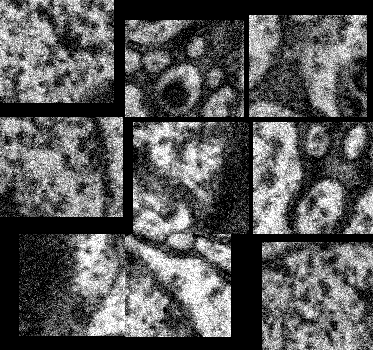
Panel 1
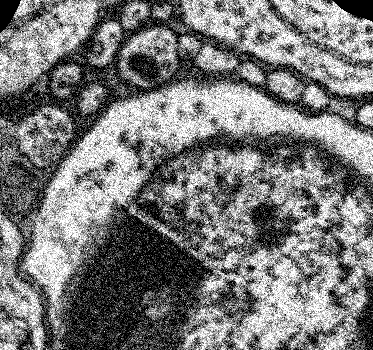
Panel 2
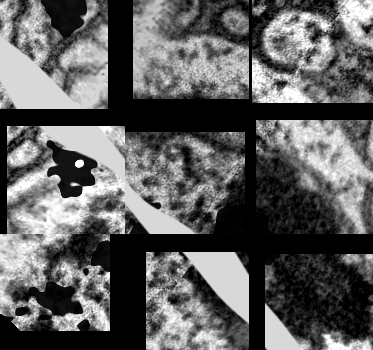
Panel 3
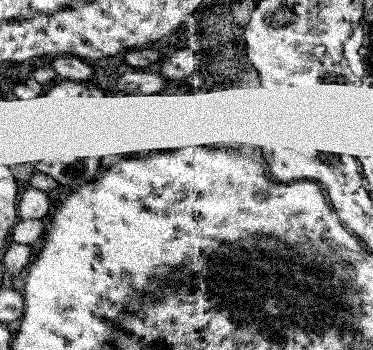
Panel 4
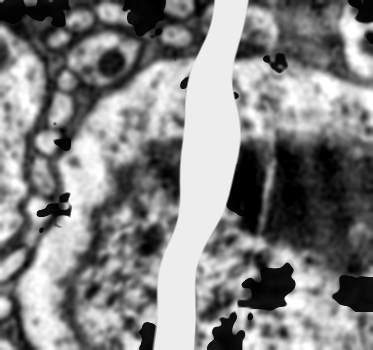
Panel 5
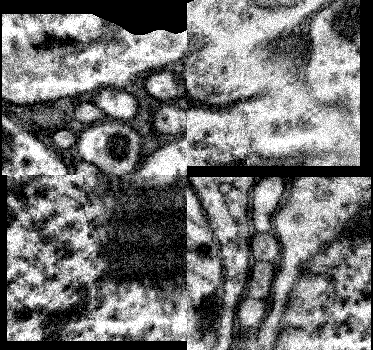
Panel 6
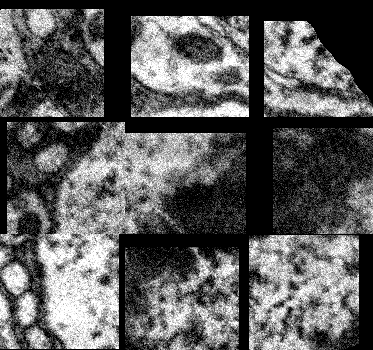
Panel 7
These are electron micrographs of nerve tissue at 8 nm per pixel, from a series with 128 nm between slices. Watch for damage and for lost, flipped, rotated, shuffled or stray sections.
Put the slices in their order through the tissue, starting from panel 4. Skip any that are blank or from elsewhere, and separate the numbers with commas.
4, 7, 5, 2, 3, 6, 1

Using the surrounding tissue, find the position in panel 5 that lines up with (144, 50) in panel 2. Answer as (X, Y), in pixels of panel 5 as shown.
(96, 46)

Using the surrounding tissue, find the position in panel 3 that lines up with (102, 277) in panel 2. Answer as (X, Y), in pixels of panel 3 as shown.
(297, 211)

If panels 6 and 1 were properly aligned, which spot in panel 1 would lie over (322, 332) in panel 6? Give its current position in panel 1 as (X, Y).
(366, 299)

